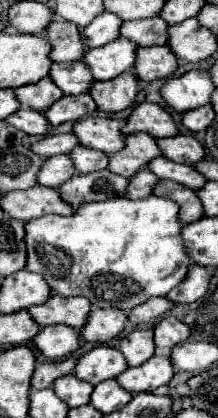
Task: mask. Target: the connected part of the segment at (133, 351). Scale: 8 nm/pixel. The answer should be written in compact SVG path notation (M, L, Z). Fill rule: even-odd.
M145 328L145 330L133 330L131 334L127 334L121 342L119 342L119 350L125 356L129 366L141 366L143 362L147 362L153 352L155 352L155 344L153 344L153 330Z

